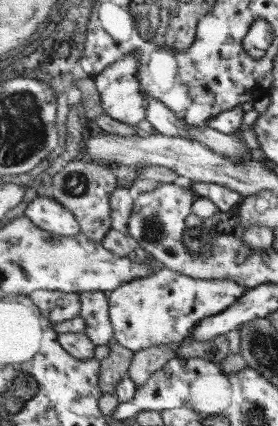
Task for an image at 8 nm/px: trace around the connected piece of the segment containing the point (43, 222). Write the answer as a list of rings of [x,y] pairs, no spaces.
[[[50,197],[32,200],[23,211],[42,230],[48,230],[52,234],[58,234],[66,239],[81,233],[80,223],[75,214],[64,204],[60,204],[56,198]]]

